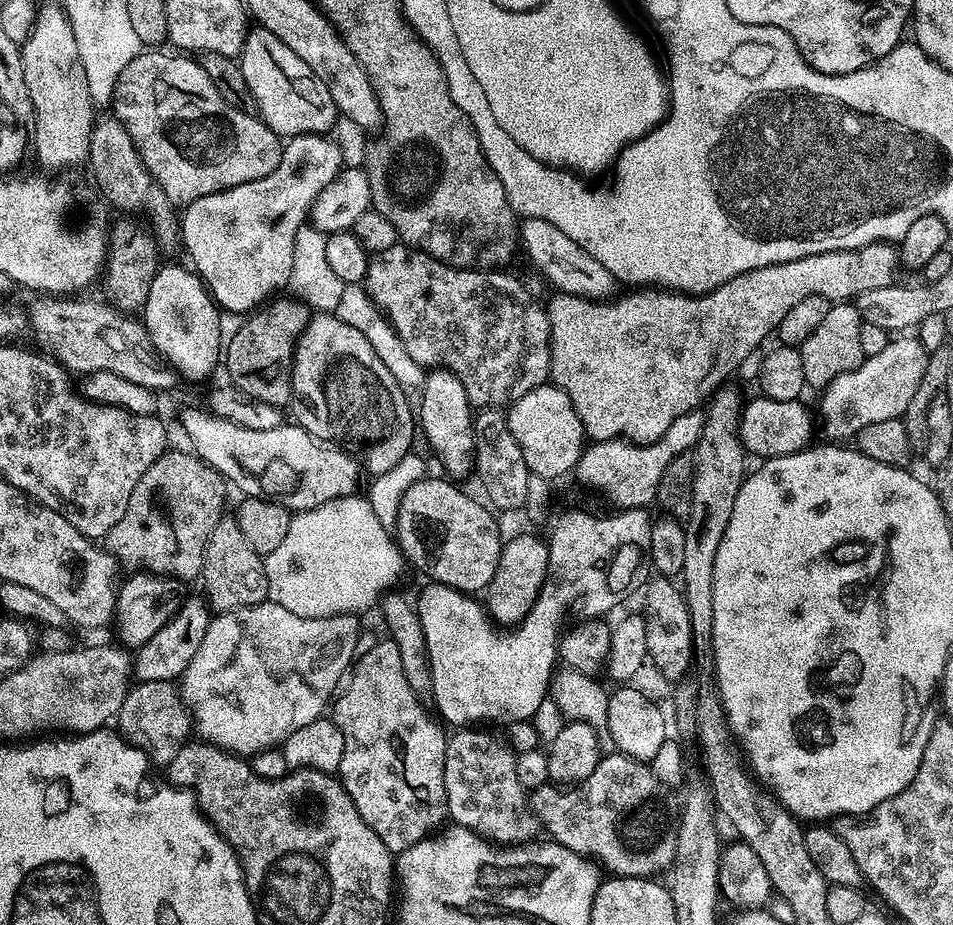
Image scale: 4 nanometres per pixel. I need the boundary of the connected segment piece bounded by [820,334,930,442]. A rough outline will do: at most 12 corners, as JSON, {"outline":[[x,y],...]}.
{"outline":[[915,335],[823,389],[827,439],[901,419],[929,355]]}

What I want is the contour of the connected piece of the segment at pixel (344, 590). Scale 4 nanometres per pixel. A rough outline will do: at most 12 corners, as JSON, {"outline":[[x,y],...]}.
{"outline":[[360,494],[295,513],[264,557],[302,618],[366,611],[406,561]]}

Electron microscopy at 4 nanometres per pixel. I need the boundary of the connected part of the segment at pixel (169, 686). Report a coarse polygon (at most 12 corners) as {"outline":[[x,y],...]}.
{"outline":[[171,680],[133,683],[114,724],[153,765],[190,736]]}

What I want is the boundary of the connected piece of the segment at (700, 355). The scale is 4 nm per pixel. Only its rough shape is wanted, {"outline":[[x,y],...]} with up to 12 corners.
{"outline":[[891,243],[707,294],[547,301],[589,441],[652,444],[802,298],[892,285]]}

